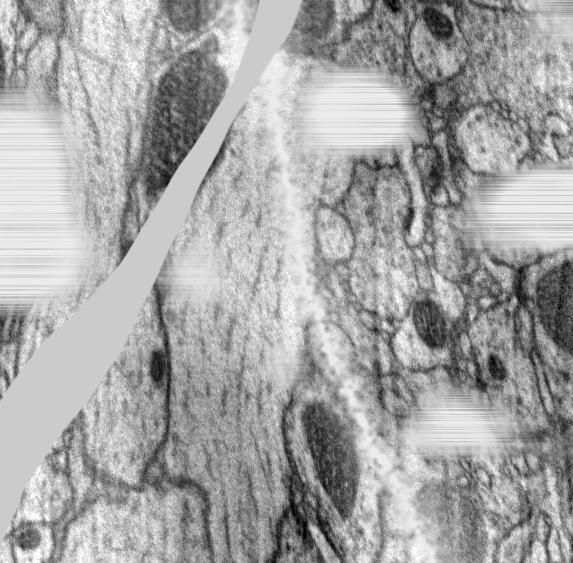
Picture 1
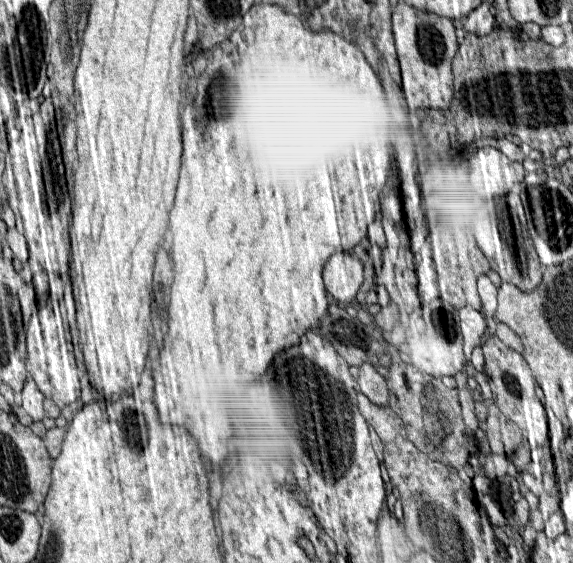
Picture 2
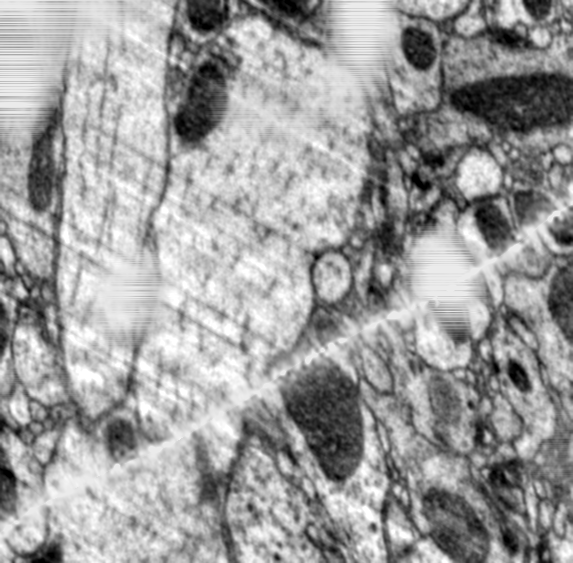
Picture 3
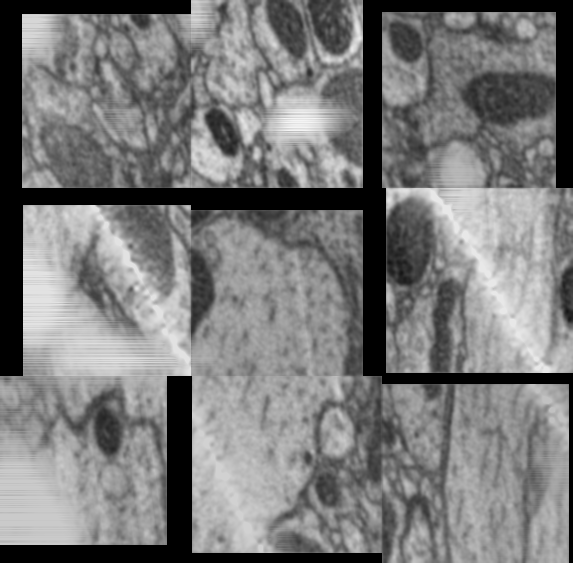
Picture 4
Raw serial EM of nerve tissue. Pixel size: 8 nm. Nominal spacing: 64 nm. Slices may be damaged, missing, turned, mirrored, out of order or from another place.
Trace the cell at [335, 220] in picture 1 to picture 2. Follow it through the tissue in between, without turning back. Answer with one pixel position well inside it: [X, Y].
[344, 273]

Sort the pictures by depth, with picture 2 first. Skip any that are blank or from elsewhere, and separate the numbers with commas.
2, 3, 4, 1

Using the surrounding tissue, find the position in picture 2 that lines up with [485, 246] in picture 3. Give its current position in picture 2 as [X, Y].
[494, 236]

